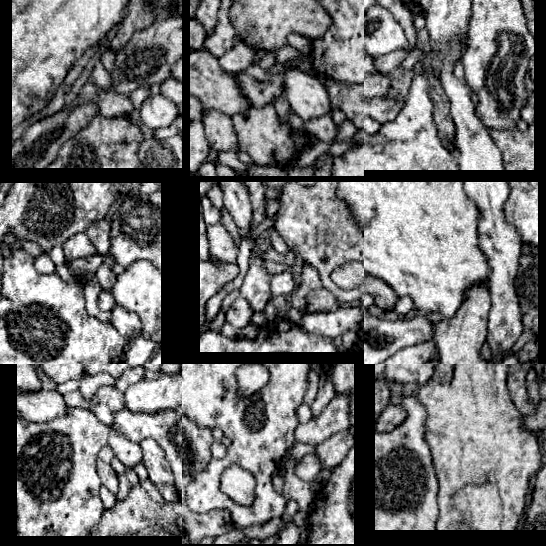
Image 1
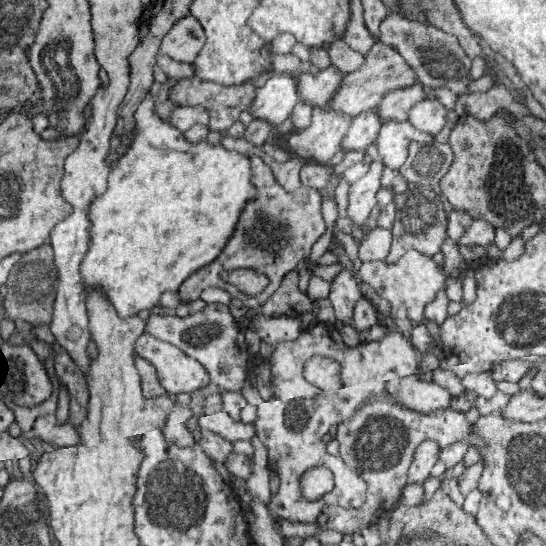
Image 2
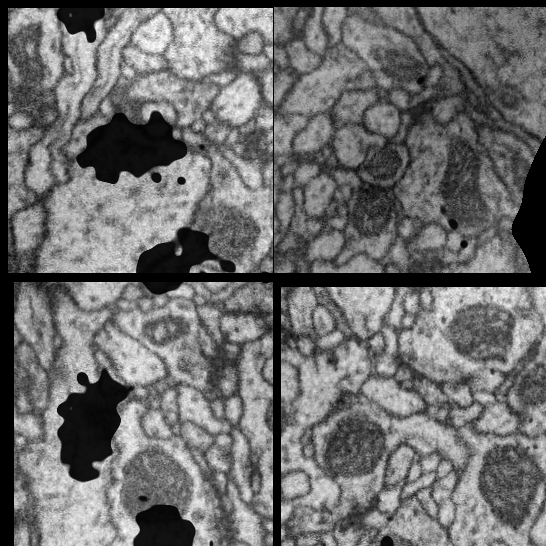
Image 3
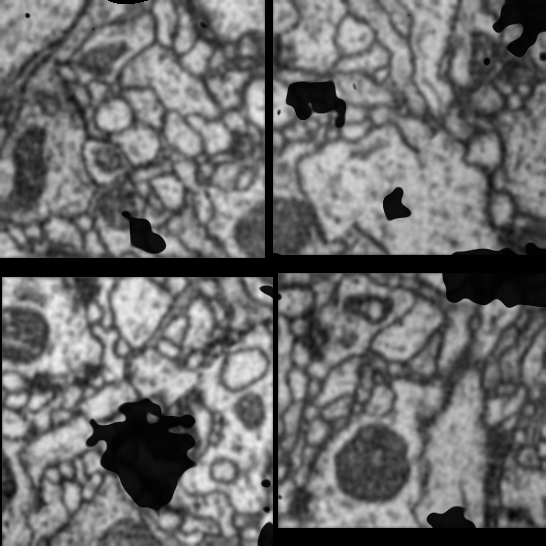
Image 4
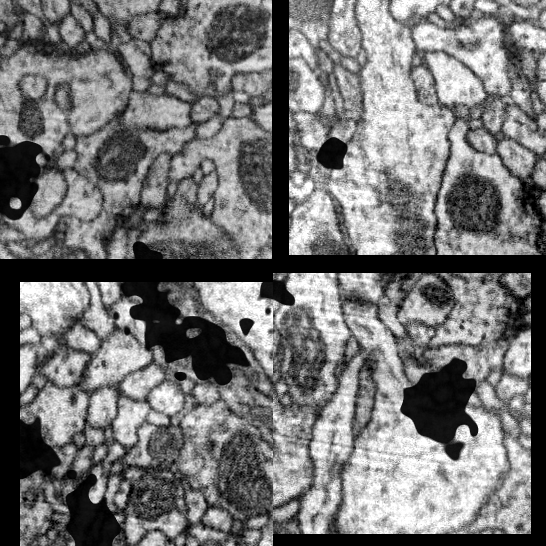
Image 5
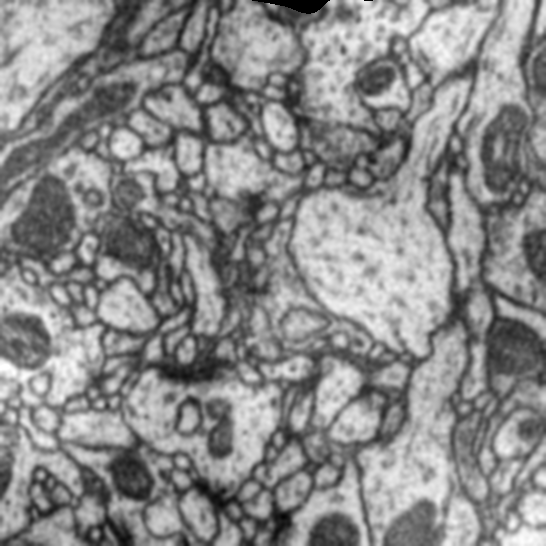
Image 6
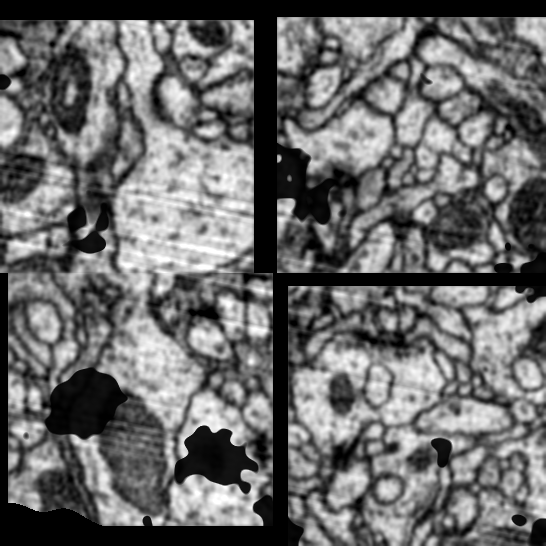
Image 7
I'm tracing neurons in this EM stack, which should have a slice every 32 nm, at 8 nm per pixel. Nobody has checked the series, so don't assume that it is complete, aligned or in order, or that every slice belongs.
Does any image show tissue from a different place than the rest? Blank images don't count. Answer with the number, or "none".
none

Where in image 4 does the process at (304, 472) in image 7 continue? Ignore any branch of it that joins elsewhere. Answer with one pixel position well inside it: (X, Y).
(317, 430)

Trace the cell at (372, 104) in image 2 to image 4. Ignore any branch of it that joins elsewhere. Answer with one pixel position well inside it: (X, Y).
(158, 67)

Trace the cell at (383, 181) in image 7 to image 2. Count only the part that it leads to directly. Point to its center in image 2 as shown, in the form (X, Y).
(314, 175)

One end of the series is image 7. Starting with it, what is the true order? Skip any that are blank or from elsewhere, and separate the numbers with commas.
7, 6, 5, 1, 2, 3, 4

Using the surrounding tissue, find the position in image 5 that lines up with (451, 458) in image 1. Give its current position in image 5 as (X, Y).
(420, 181)

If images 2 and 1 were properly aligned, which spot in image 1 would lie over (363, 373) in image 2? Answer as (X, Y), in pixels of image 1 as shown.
(209, 380)

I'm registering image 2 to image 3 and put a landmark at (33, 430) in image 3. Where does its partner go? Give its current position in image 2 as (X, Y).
(76, 440)

